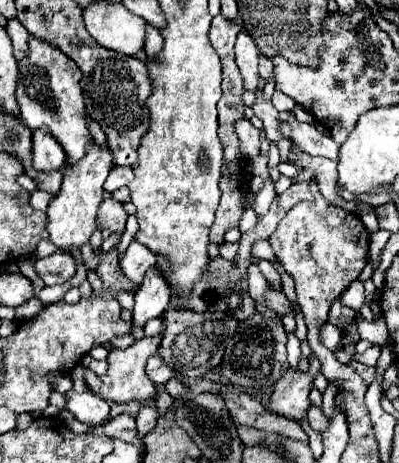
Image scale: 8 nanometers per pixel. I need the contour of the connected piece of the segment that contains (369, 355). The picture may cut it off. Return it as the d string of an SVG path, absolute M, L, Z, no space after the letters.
M373 346L373 348L369 348L369 350L365 350L363 354L353 354L353 356L349 356L351 360L355 360L355 362L361 362L361 364L365 364L365 366L375 366L377 364L377 360L379 360L379 354L381 354L381 348L379 346Z

